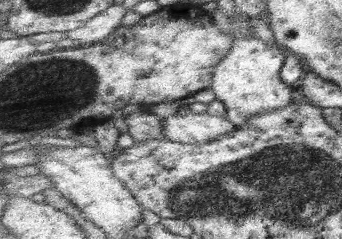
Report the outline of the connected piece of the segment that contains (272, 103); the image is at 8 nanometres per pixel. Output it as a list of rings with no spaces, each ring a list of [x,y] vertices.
[[[246,37],[234,40],[232,51],[224,58],[217,70],[211,90],[227,108],[227,119],[236,127],[244,124],[249,118],[262,114],[265,110],[278,110],[290,106],[294,102],[294,86],[284,82],[281,78],[282,68],[285,66],[286,54],[275,41],[266,44],[264,40]]]

